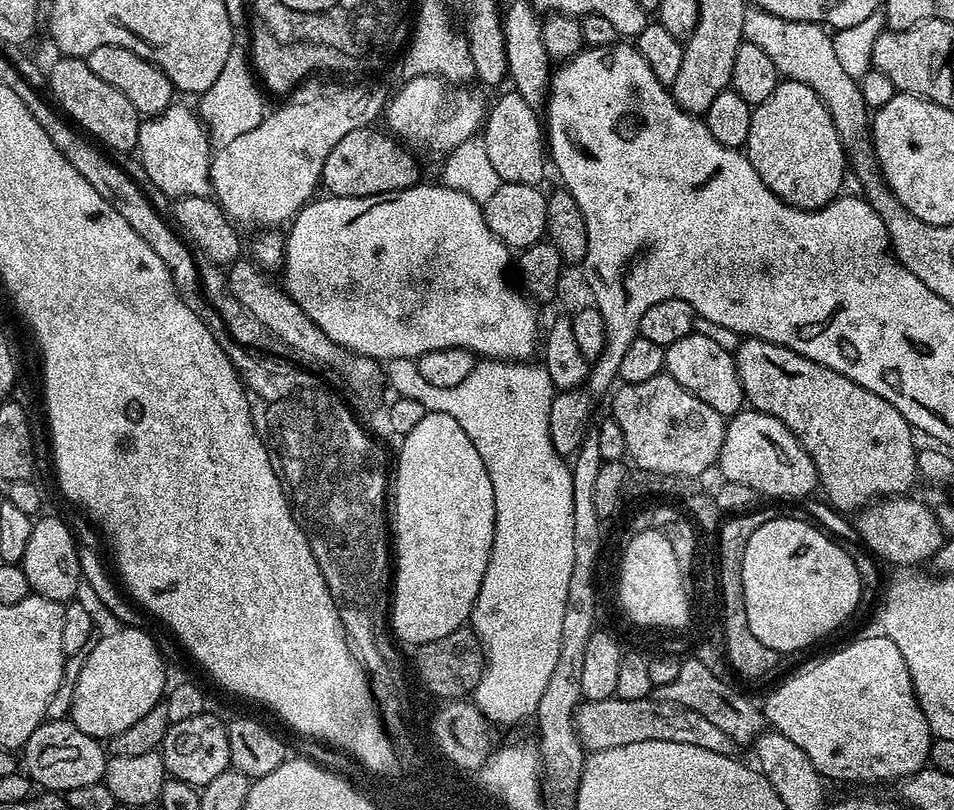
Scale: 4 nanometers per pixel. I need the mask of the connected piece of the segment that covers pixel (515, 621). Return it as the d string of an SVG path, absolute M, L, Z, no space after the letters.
M394 358L386 366L386 384L393 388L393 393L402 398L411 398L413 402L422 402L425 412L441 412L450 414L462 430L470 437L470 442L474 442L474 450L482 458L482 466L486 466L486 474L490 474L490 486L494 486L494 542L490 550L490 562L486 566L486 574L482 578L482 586L478 590L478 598L472 607L470 617L470 627L476 636L480 639L480 644L484 648L484 673L478 682L474 693L474 703L493 725L496 724L516 724L519 720L535 717L536 707L539 705L539 699L542 698L543 691L549 685L550 674L554 672L554 666L557 665L559 650L562 645L562 618L565 617L566 594L569 589L569 579L573 573L574 567L574 482L572 481L572 469L569 461L560 456L554 450L554 442L550 442L550 406L556 396L558 389L552 384L550 374L540 362L521 362L519 360L489 360L481 359L466 374L458 386L430 386L426 378L418 370L415 362L406 358Z

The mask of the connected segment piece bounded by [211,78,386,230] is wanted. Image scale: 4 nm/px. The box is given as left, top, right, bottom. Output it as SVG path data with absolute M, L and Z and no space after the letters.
M308 78L287 93L285 104L265 115L261 124L239 135L234 142L217 147L211 157L212 192L217 204L237 225L249 224L255 230L268 230L291 221L292 217L313 199L316 184L321 183L326 158L350 130L375 125L376 115L386 108L386 95L380 84L364 84L361 88L343 88L340 84L327 84L320 78Z

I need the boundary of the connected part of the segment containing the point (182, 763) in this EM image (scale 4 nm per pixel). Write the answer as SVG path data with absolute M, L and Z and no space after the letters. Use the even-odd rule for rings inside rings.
M211 711L198 714L198 718L186 718L186 722L168 725L168 733L158 749L164 759L164 770L169 777L195 786L203 786L214 782L218 774L229 771L230 738L228 725L222 719L211 716Z

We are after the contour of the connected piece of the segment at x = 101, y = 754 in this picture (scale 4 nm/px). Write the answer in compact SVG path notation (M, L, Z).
M45 719L44 723L30 734L25 742L22 755L22 764L26 767L27 775L33 785L50 792L61 794L76 789L77 786L90 786L103 781L104 767L109 762L106 748L101 741L96 740L90 734L78 730L78 726L71 719L62 720Z

